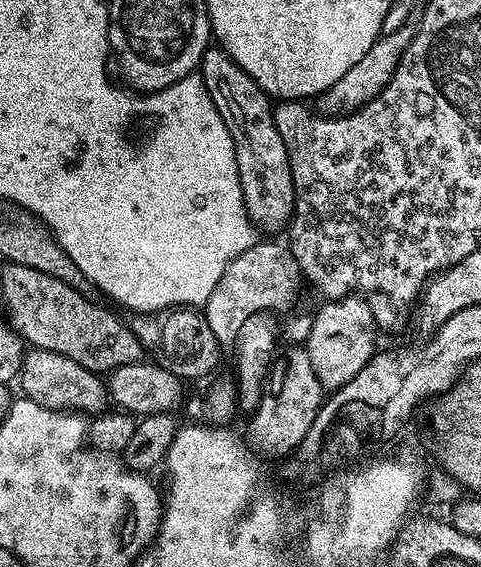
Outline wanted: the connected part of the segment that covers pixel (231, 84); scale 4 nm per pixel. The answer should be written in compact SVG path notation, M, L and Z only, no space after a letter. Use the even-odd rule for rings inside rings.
M218 45L208 46L197 74L205 81L205 89L209 89L209 97L213 97L213 105L217 105L221 121L225 121L225 129L229 129L229 137L233 137L247 215L260 232L279 231L282 227L284 230L295 212L295 190L285 141L281 141L281 133L277 133L272 100Z

